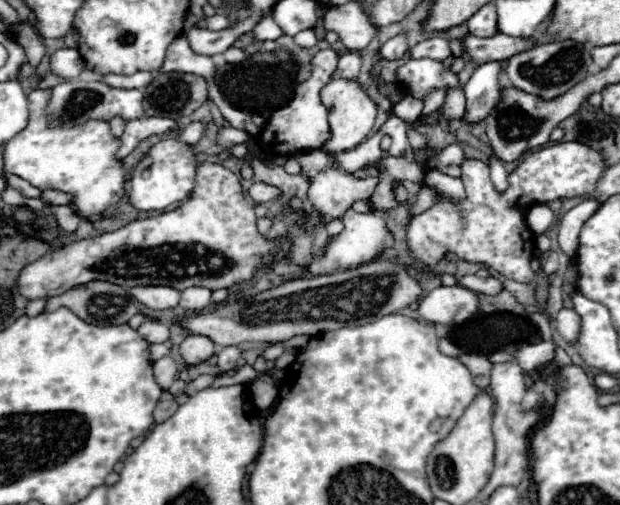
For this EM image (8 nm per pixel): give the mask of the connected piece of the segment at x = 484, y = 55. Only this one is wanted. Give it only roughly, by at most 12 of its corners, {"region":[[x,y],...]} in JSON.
{"region":[[506,34],[464,36],[462,46],[476,66],[532,48],[538,42]]}

